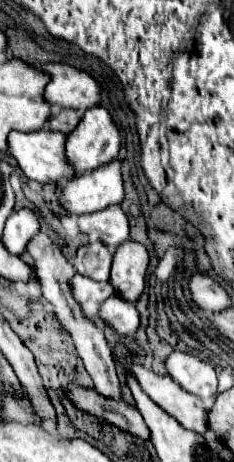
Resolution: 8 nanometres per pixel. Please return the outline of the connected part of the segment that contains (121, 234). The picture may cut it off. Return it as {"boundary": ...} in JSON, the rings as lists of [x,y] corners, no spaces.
{"boundary":[[[117,203],[117,205],[105,207],[101,211],[81,215],[79,229],[83,233],[97,231],[99,239],[103,239],[103,243],[107,243],[107,247],[115,249],[117,245],[121,245],[123,241],[129,239],[129,217],[123,211],[123,207]]]}

